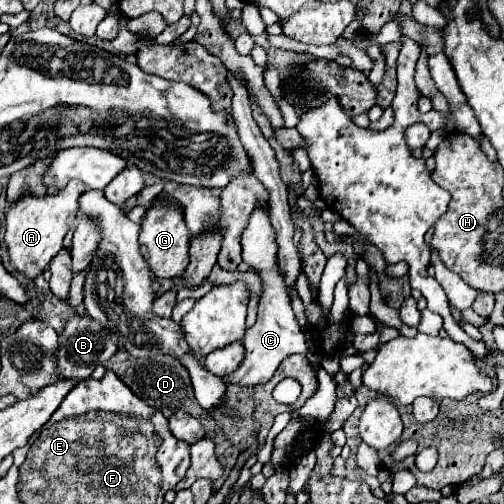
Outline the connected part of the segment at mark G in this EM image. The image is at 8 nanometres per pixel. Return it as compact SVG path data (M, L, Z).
M147 207L141 221L139 245L141 255L149 263L155 277L173 279L175 275L181 275L189 263L189 235L183 215L179 215L179 207Z

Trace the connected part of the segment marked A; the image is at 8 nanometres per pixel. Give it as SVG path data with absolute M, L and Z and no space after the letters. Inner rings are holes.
M71 181L57 195L47 195L47 197L25 195L21 201L15 203L15 207L7 209L5 245L9 251L9 261L15 267L15 271L23 273L31 281L43 273L51 257L63 247L63 237L67 229L73 225L73 219L79 211L77 199L81 197L83 191L85 191L83 183Z

